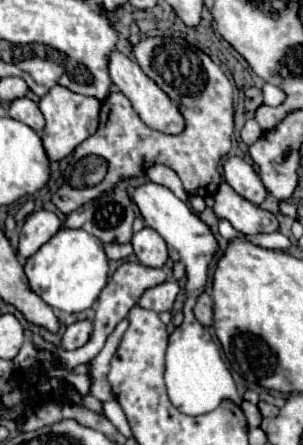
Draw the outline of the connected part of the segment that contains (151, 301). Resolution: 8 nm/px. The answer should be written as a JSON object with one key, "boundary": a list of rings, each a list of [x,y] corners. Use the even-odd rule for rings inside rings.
{"boundary":[[[165,281],[165,283],[159,283],[155,287],[149,287],[141,299],[139,299],[139,307],[143,309],[151,309],[151,311],[171,311],[173,309],[173,303],[175,303],[175,297],[179,293],[179,285],[175,281]]]}

